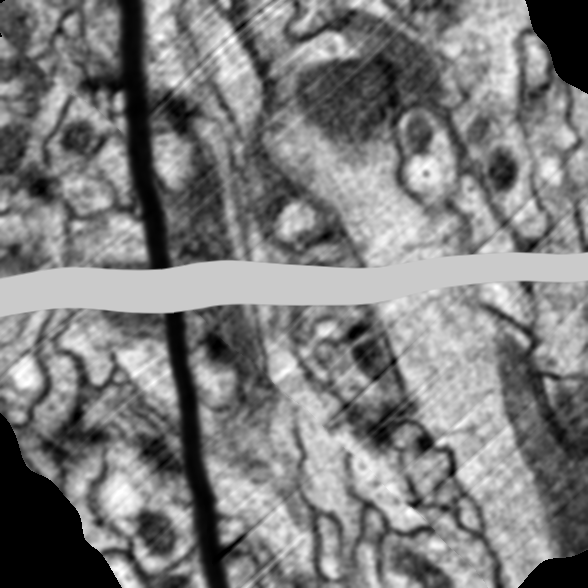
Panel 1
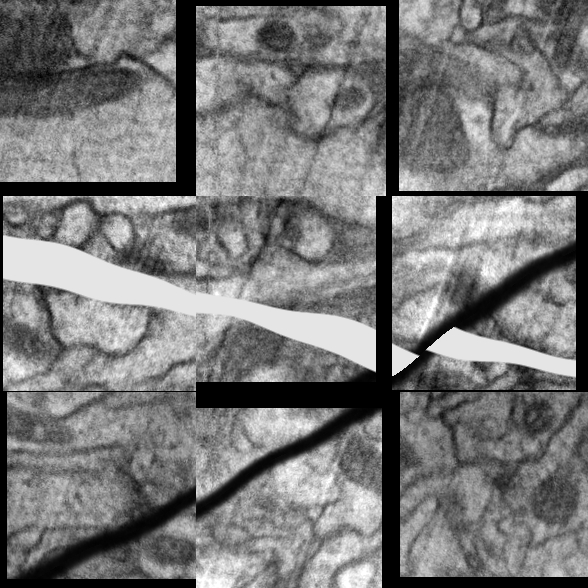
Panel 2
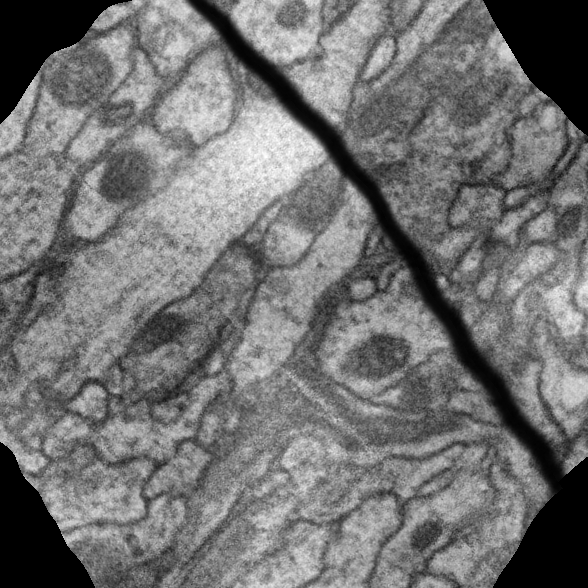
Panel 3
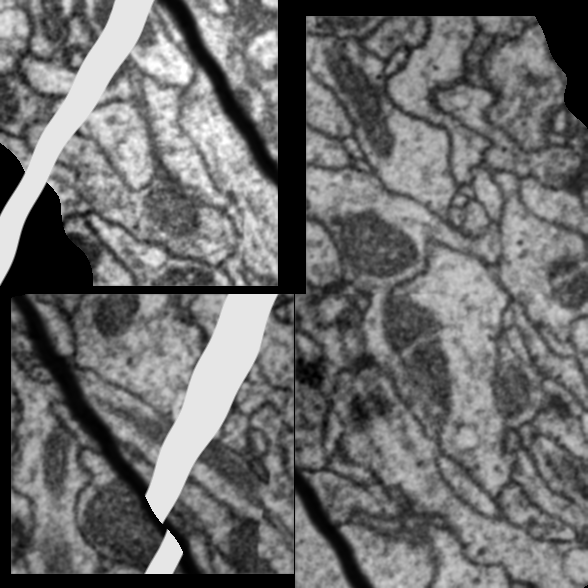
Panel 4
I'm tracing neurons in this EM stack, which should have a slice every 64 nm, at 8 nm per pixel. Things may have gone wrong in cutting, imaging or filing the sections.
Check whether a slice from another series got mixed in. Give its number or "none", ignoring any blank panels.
none

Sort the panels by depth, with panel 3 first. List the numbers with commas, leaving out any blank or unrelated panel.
3, 2, 1, 4

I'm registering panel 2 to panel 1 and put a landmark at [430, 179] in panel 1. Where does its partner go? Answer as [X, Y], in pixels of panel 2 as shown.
[301, 110]

